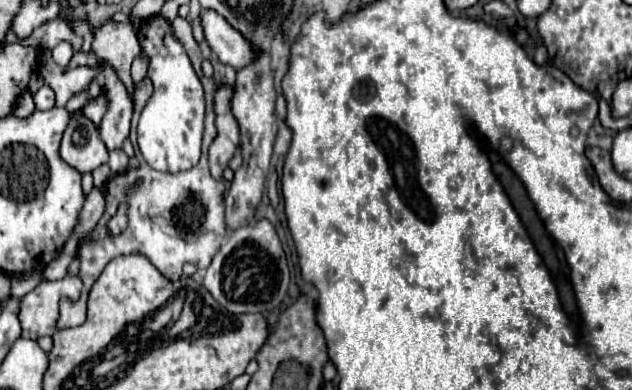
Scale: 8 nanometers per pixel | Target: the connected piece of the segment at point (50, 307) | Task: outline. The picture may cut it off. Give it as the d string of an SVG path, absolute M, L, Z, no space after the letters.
M65 276L57 282L41 282L33 292L21 300L19 322L23 336L37 340L41 336L53 336L59 320L59 300L69 298L75 302L81 294L81 278Z

